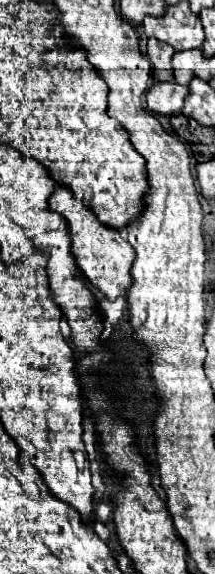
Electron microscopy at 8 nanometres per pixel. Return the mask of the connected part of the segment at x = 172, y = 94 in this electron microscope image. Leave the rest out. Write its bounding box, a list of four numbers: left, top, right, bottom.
[145,81,189,115]

